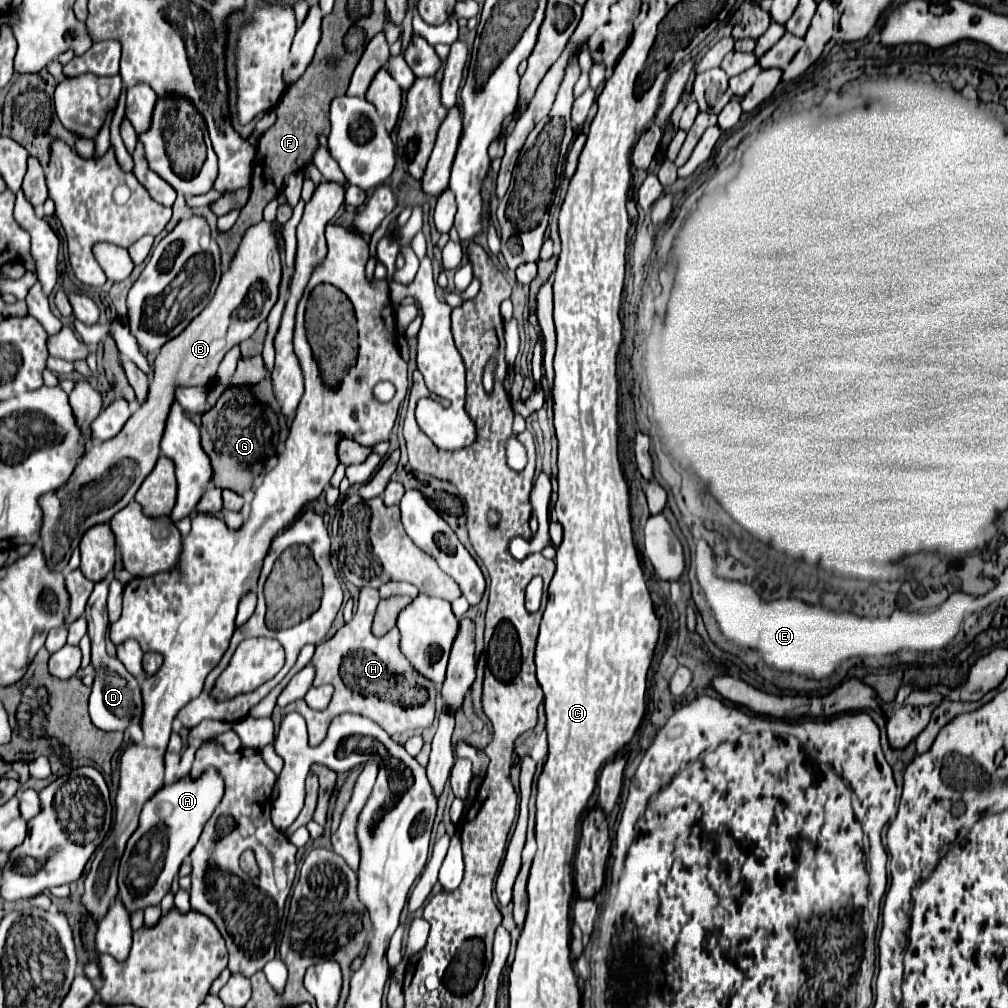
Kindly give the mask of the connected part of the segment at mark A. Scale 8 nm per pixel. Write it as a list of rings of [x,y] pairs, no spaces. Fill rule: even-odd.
[[[208,769],[196,781],[182,779],[162,787],[144,805],[140,815],[140,827],[130,837],[120,861],[120,875],[118,875],[120,901],[124,903],[128,913],[146,909],[150,905],[158,905],[164,899],[164,895],[172,887],[174,877],[178,875],[184,857],[190,855],[190,851],[194,849],[204,823],[214,813],[222,795],[224,795],[222,777],[214,769]],[[142,839],[144,839],[144,847],[138,849],[138,843]]]

